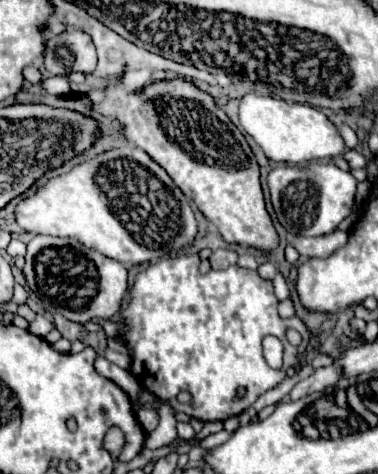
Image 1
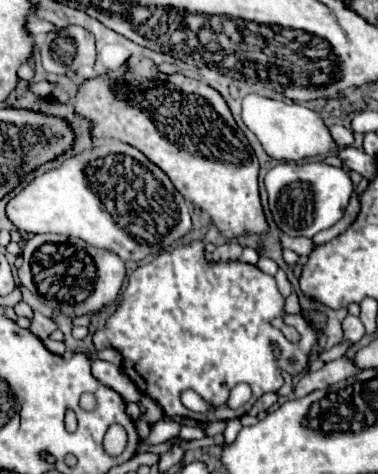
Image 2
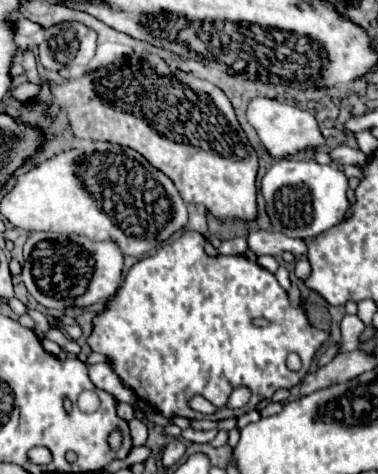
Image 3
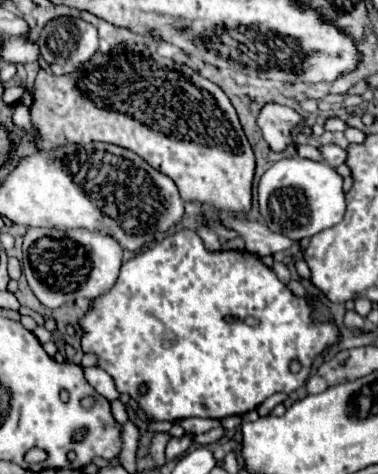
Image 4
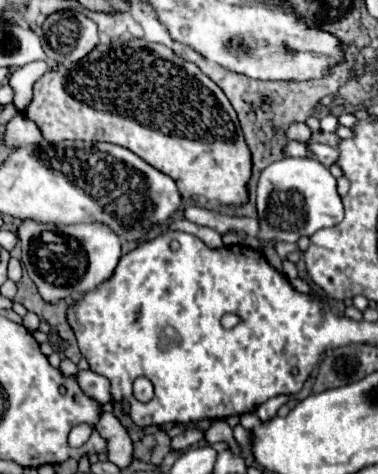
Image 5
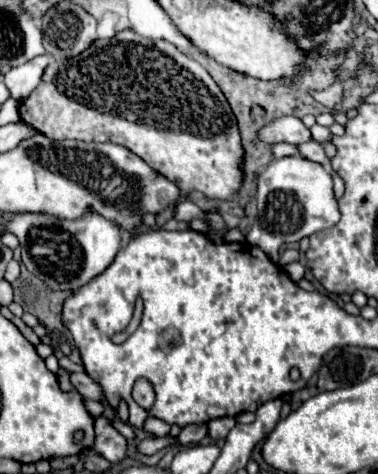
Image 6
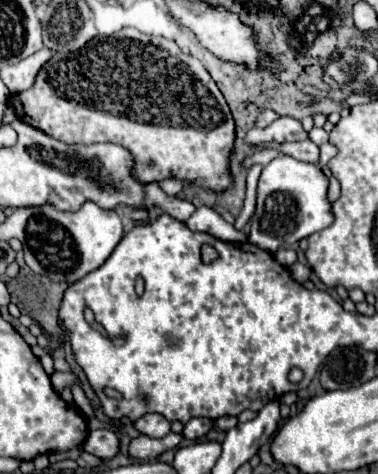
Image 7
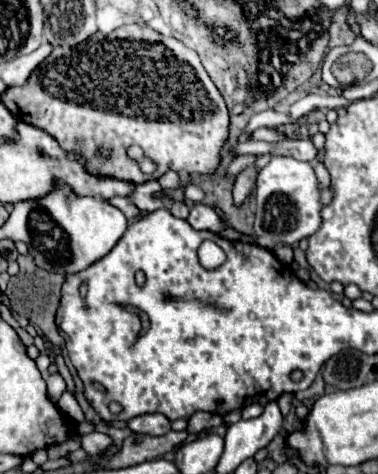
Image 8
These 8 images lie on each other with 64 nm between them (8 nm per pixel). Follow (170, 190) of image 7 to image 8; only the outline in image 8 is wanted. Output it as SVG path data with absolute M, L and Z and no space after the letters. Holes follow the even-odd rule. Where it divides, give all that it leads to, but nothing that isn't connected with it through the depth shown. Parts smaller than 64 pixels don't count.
M168 170L164 176L160 176L160 186L164 190L170 190L170 188L178 188L180 186L180 178L174 170Z

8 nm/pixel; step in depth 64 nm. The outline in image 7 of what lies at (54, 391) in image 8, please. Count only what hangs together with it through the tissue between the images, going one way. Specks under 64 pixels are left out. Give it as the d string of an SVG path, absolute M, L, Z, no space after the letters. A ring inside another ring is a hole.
M68 370L68 372L54 372L54 374L50 376L50 382L52 382L52 386L54 386L56 392L62 392L64 386L76 384L76 376L74 376L70 370Z

